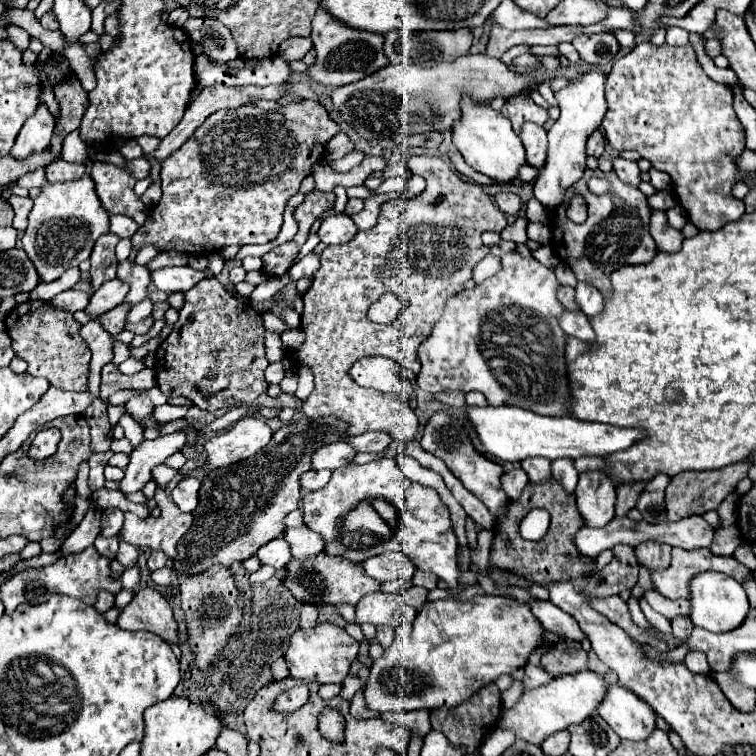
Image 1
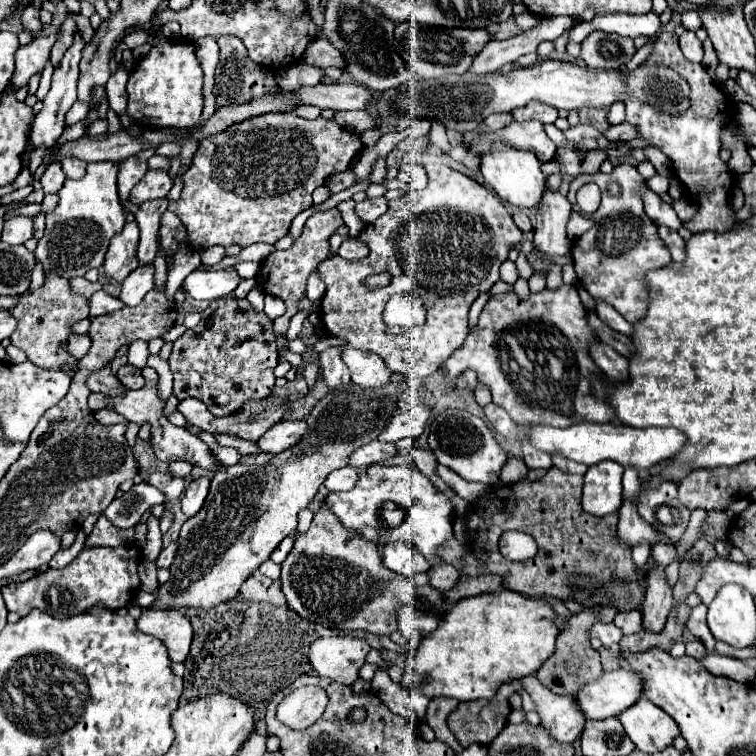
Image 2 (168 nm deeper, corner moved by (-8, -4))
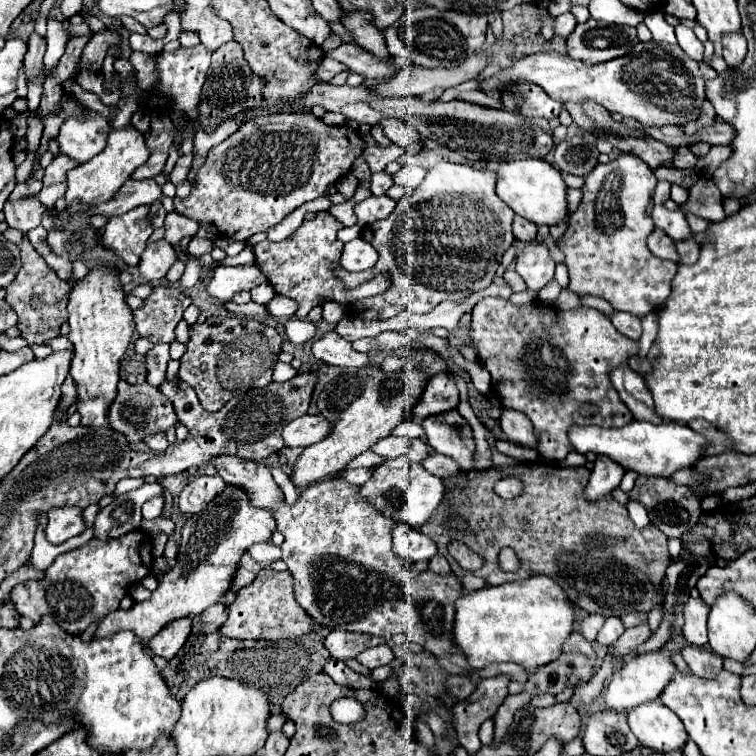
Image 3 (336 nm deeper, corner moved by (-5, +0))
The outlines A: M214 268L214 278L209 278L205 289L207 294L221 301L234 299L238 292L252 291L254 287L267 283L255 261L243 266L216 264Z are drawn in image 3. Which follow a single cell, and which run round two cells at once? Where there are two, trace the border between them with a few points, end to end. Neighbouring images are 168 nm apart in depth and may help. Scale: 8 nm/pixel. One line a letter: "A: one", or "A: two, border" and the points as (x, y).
A: one

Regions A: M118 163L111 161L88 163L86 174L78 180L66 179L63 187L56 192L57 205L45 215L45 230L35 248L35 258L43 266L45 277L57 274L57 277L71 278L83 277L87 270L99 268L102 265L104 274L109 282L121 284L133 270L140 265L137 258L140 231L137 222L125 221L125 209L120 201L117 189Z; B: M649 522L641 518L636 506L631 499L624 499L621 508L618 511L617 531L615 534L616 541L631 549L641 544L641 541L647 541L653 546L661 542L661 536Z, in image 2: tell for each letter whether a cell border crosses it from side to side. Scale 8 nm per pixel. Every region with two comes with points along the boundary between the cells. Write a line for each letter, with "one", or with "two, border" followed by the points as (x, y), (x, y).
A: two, border (126, 223), (121, 231), (109, 242), (102, 265)
B: one

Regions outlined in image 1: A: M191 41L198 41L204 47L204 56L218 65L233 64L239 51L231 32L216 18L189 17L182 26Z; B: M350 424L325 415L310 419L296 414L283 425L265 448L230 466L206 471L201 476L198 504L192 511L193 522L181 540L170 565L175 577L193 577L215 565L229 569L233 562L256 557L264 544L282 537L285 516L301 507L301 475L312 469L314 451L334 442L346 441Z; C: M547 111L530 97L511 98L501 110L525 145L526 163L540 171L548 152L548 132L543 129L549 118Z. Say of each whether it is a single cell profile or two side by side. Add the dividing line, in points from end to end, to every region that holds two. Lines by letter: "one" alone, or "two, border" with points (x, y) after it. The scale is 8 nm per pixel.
A: one
B: one
C: two, border (542, 126), (528, 120), (520, 128), (519, 134)

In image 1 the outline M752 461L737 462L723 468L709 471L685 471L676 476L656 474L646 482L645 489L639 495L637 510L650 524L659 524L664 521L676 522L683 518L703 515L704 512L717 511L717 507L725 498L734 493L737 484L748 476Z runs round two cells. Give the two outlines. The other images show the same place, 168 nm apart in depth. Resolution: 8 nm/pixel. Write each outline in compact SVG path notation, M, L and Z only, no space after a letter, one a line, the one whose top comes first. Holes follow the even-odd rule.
M752 461L737 462L723 468L709 471L685 471L670 477L666 489L666 521L676 522L683 518L703 515L704 512L717 511L725 498L734 493L737 484L748 476Z
M656 474L653 479L646 482L645 489L639 495L637 510L650 524L659 524L666 521L666 489L670 482L670 476Z

